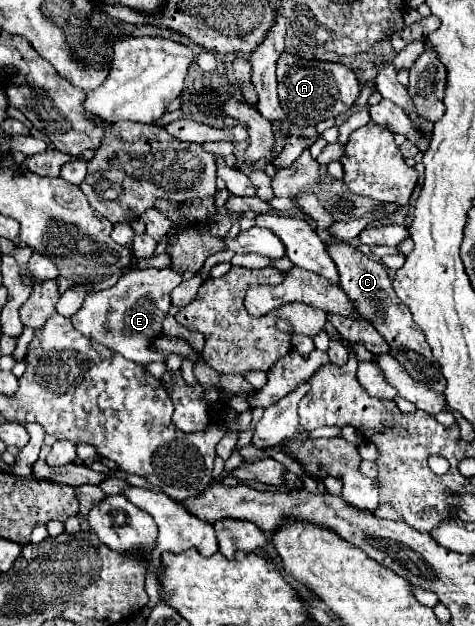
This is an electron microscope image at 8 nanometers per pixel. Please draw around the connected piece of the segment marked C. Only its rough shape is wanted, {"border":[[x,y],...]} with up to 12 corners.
{"border":[[315,194],[295,196],[337,264],[359,316],[409,376],[435,392],[443,374],[387,268],[331,238]]}

